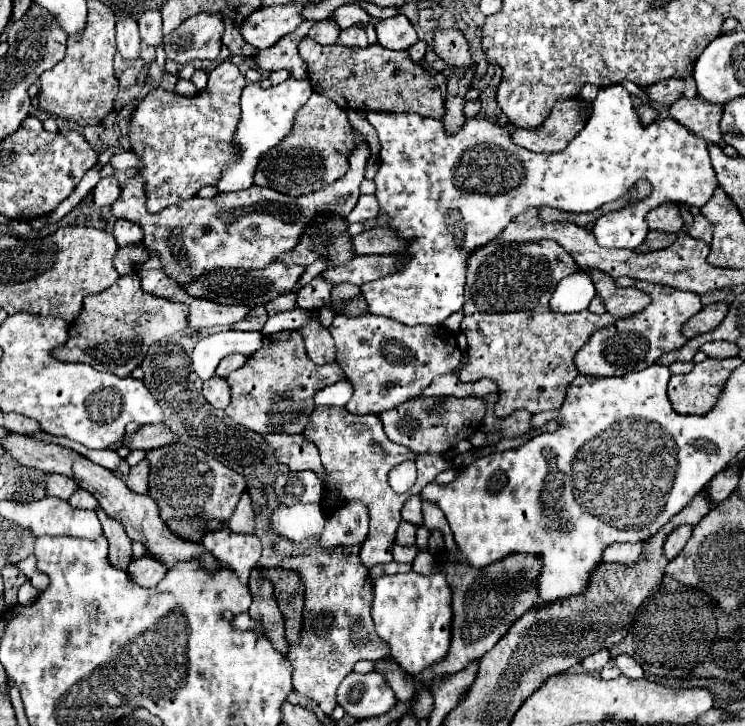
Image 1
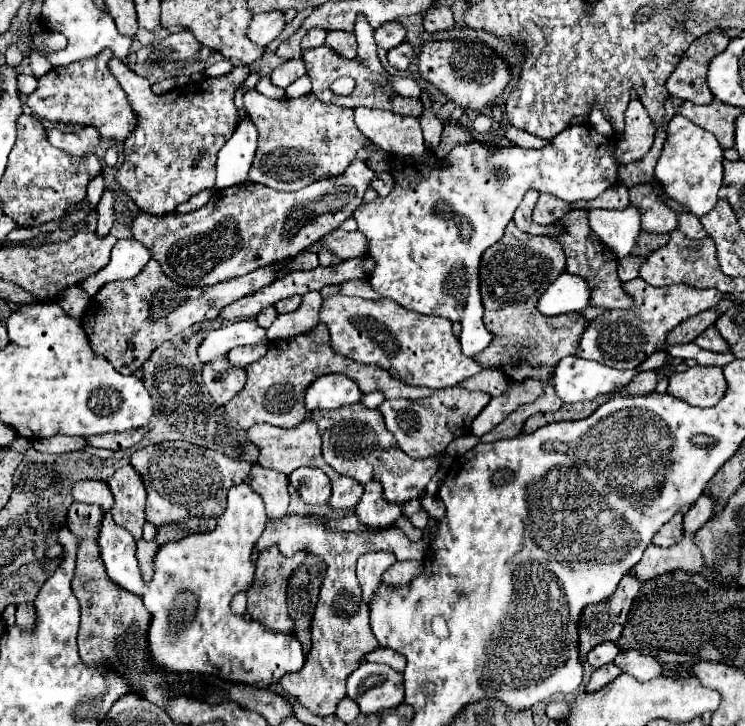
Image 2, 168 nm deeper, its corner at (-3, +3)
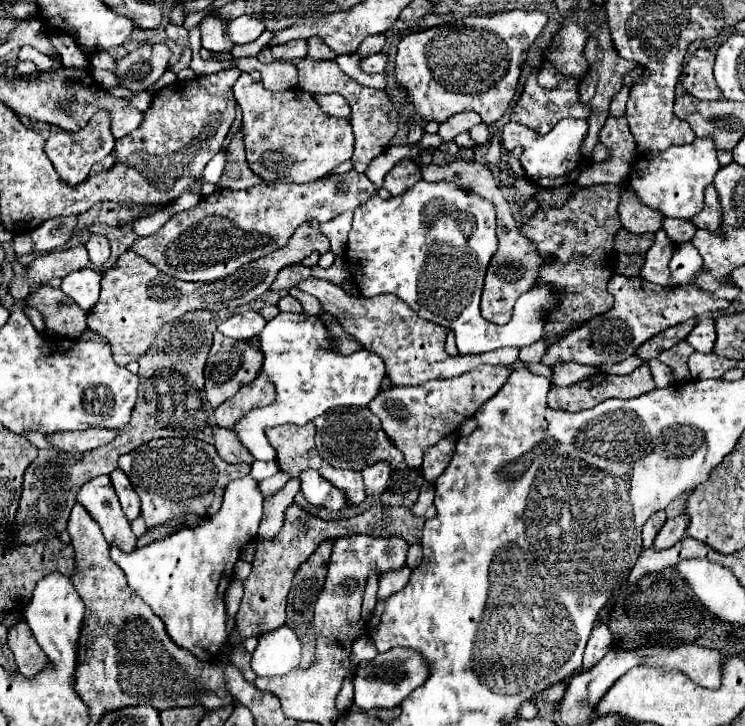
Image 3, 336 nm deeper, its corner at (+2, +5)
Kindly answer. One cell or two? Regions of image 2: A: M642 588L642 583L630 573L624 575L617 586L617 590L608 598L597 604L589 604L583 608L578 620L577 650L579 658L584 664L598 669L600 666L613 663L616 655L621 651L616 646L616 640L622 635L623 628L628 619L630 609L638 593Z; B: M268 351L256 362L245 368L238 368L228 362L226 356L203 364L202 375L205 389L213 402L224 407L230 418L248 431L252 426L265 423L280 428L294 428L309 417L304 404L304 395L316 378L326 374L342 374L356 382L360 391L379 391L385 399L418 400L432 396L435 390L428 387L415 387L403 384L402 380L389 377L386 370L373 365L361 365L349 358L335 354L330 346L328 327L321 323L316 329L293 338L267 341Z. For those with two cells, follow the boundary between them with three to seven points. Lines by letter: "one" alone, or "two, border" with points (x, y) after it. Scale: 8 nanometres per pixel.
A: two, border (614, 643), (612, 641), (603, 641), (596, 645), (584, 657), (583, 661)
B: two, border (245, 369), (246, 379), (243, 387), (222, 406)

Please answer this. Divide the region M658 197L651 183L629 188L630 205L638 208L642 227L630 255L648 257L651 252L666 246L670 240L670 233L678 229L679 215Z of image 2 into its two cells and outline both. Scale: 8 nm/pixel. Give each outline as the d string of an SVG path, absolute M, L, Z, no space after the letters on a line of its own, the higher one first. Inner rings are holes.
M651 183L629 188L630 205L640 212L642 231L672 233L678 229L679 215L658 197Z
M641 231L639 238L636 239L636 243L631 250L632 252L629 254L636 257L648 257L651 252L655 252L655 250L666 246L669 240L670 233L657 234L655 232Z

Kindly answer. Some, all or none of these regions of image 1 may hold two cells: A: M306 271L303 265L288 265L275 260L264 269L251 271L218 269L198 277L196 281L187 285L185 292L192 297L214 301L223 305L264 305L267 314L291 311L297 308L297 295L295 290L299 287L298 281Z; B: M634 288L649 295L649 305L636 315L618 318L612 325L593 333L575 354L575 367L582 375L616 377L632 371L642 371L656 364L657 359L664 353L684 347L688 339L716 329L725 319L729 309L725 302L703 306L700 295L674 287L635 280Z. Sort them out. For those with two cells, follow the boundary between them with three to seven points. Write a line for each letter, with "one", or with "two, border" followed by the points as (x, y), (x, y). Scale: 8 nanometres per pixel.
A: two, border (294, 291), (289, 290), (279, 294), (263, 304)
B: two, border (703, 308), (681, 328), (681, 333), (687, 339)

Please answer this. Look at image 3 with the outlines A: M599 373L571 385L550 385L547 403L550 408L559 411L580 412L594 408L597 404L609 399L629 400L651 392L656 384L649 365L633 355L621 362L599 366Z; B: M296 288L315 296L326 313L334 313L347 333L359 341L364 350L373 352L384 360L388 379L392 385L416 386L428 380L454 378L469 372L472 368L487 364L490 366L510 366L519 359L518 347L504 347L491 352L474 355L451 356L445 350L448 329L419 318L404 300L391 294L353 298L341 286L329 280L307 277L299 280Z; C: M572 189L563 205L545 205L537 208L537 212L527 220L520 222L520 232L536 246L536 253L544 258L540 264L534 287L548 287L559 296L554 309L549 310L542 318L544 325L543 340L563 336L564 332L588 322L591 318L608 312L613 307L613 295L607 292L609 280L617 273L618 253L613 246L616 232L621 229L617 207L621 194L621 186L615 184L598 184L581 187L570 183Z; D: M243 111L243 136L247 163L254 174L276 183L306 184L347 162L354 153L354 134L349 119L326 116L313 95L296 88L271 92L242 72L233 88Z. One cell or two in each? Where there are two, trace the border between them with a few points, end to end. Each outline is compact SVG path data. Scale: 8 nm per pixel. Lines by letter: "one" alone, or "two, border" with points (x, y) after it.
A: two, border (644, 363), (641, 363), (626, 374), (611, 374), (600, 371)
B: one
C: one
D: one

